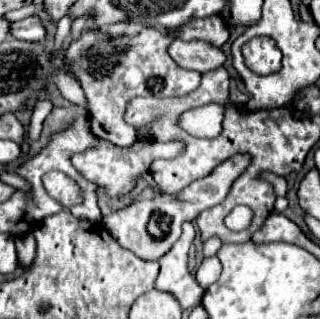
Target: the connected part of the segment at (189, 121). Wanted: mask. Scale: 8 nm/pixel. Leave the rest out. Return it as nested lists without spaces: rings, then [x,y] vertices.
[[[206,104],[200,108],[192,108],[180,114],[178,126],[196,138],[216,138],[222,130],[224,106],[222,104]]]

